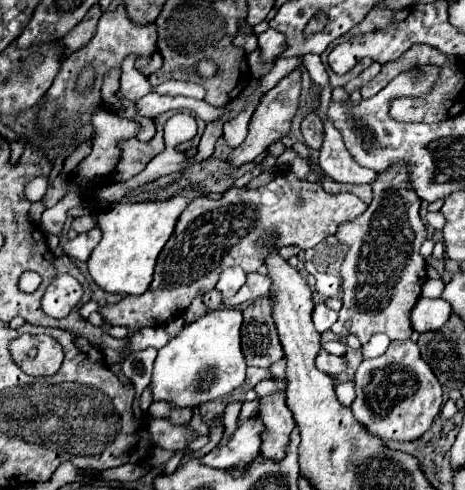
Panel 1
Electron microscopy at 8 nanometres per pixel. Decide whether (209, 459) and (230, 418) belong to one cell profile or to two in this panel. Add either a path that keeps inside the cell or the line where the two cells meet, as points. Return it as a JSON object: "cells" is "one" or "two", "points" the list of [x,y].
{"cells":"two","points":[[218,445],[224,446],[231,440],[234,432],[238,429],[237,423],[239,421]]}

